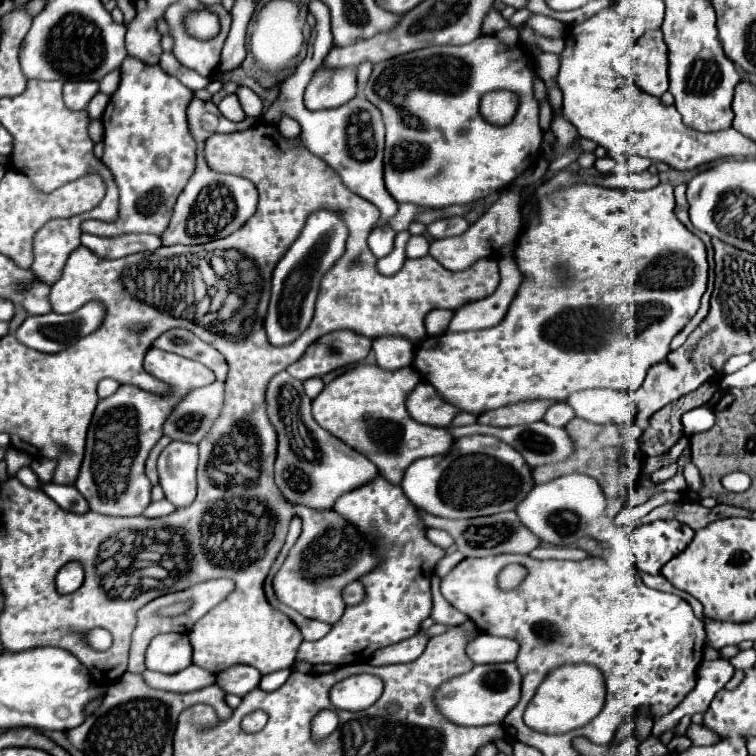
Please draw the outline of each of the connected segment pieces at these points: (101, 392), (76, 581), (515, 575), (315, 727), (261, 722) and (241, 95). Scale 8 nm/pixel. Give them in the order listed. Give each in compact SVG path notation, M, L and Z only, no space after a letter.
M104 378L100 384L98 384L98 396L100 398L106 398L106 396L110 396L110 394L114 394L116 390L118 390L118 382L116 380L112 380L112 378Z
M68 562L60 568L56 576L56 590L60 594L70 594L76 592L84 582L84 568L80 562Z
M512 564L512 573L500 573L498 576L498 586L503 590L511 590L516 588L520 582L522 582L522 578L526 576L526 568L522 568L522 566L518 566L518 564Z
M324 710L324 712L316 714L316 718L314 718L314 722L312 722L312 736L314 736L316 740L320 740L320 738L332 734L332 732L336 730L336 726L338 726L338 716L336 716L336 712Z
M256 710L243 719L241 727L245 732L255 733L266 726L266 720L268 720L268 714Z
M239 86L236 95L246 116L256 118L257 120L262 117L263 102L253 90L245 86Z

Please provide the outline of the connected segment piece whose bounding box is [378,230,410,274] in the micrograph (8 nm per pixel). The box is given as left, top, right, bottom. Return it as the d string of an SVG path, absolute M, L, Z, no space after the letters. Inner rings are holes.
M408 230L396 234L394 250L388 256L378 260L378 272L380 274L394 274L394 272L398 272L402 268L402 264L406 260L406 242L408 242L408 238L410 238Z

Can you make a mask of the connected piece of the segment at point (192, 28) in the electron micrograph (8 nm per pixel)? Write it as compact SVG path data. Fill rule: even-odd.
M208 8L188 12L184 18L184 24L188 34L196 36L198 40L212 40L212 36L216 36L216 32L220 32L218 16Z

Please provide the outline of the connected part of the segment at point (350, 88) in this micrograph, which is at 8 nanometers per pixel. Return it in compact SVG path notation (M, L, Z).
M318 68L306 86L304 104L308 110L324 110L346 104L358 94L356 68Z

